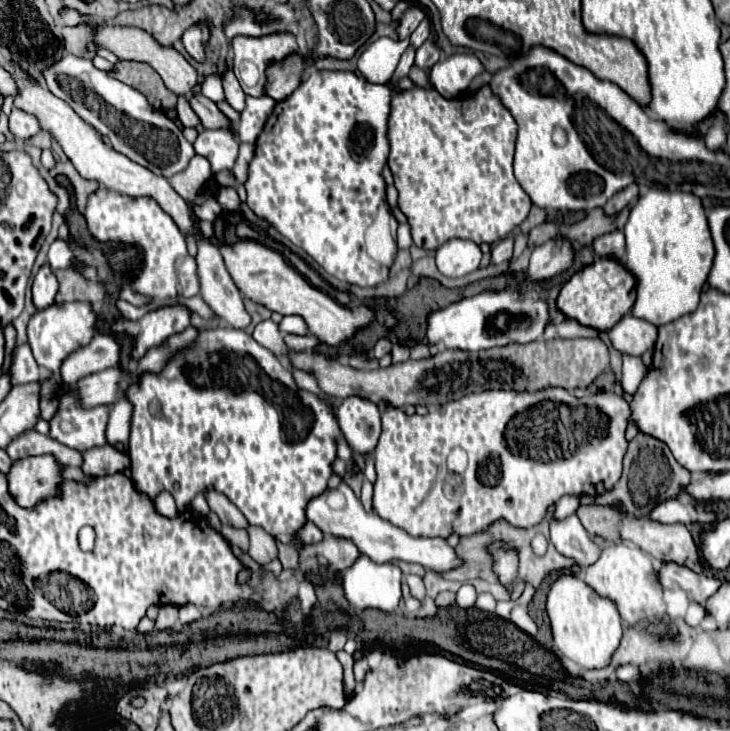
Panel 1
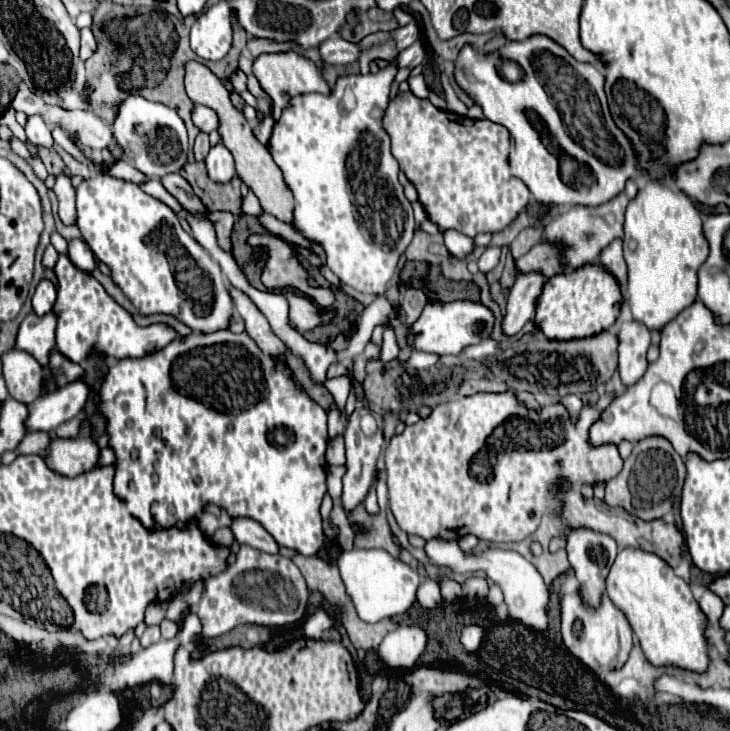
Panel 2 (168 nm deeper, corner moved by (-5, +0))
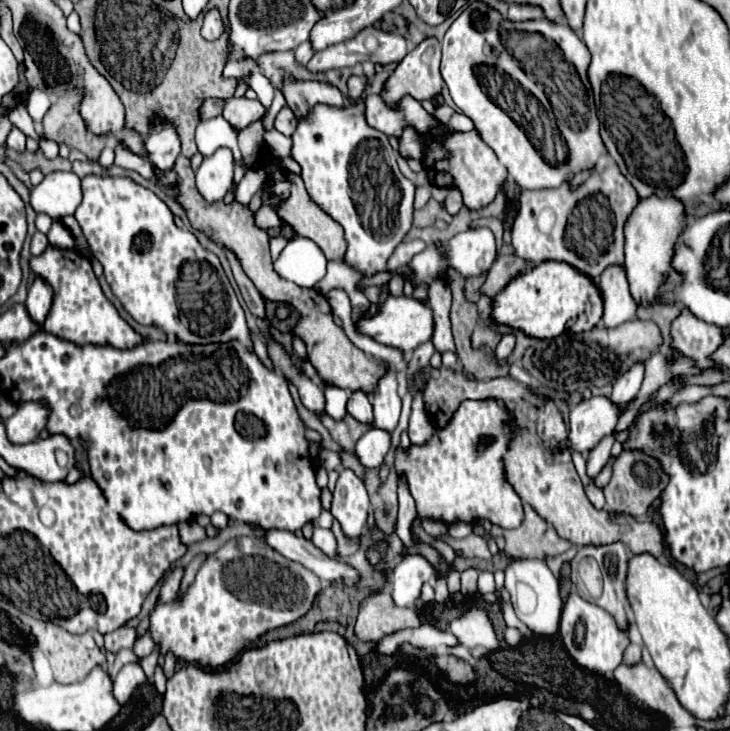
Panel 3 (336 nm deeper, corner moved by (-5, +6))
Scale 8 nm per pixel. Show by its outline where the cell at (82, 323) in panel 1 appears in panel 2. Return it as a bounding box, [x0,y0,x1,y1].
[16,311,56,365]

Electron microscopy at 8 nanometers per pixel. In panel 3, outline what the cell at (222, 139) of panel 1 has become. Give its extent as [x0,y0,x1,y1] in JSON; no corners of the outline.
[196,147,234,203]

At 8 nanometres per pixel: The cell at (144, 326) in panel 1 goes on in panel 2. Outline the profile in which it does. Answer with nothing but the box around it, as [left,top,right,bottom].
[52,255,176,363]

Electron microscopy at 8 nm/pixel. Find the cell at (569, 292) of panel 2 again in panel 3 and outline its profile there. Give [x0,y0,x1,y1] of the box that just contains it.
[494,261,604,339]

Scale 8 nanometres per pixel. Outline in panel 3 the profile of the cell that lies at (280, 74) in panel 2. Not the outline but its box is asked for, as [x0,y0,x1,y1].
[282,81,344,117]

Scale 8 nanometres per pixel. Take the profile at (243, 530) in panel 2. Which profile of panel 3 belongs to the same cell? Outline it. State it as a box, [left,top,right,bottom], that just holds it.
[262,529,358,583]

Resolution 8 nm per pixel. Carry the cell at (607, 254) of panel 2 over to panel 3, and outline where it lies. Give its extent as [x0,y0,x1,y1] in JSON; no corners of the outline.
[598,265,636,327]

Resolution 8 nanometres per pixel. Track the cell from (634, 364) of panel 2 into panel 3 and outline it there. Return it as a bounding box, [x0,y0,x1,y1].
[610,361,644,409]

